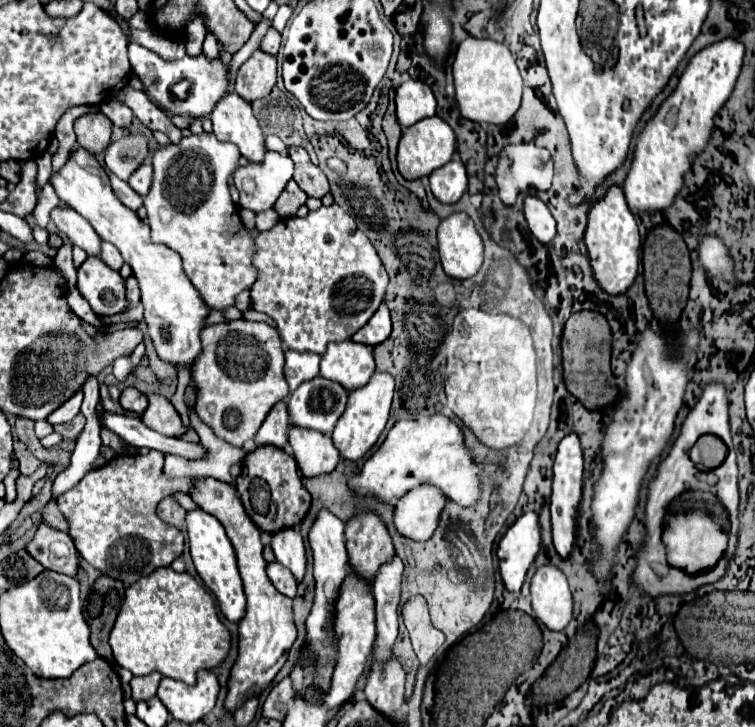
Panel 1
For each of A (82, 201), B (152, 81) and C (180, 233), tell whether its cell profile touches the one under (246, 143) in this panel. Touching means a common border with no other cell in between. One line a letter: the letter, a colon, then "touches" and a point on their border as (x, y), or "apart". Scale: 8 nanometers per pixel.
A: apart
B: touches (217, 102)
C: touches (227, 142)

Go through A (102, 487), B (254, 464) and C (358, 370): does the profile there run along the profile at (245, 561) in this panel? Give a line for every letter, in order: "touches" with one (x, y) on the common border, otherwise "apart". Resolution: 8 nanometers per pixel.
A: touches (191, 486)
B: touches (247, 512)
C: apart

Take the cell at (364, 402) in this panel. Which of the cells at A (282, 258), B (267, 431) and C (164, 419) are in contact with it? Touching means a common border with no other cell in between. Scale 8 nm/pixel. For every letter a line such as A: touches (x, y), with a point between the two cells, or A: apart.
A: apart
B: apart
C: apart

